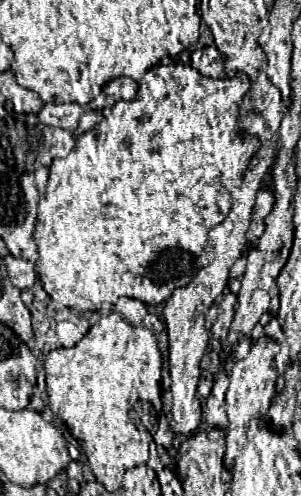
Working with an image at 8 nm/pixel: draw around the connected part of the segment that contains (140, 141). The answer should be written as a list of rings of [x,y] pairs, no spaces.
[[[160,64],[152,66],[138,86],[138,94],[128,102],[116,102],[110,108],[112,118],[104,118],[96,128],[78,136],[74,150],[66,158],[54,158],[50,164],[50,178],[46,184],[46,194],[38,202],[36,226],[34,226],[34,242],[38,244],[38,276],[42,282],[44,292],[54,300],[54,304],[70,308],[78,314],[94,312],[102,304],[116,304],[118,298],[136,298],[146,304],[164,302],[172,290],[188,284],[192,276],[196,276],[196,268],[202,268],[210,262],[208,250],[208,230],[222,224],[228,210],[231,209],[230,186],[242,183],[242,176],[250,164],[250,158],[258,150],[258,142],[246,138],[236,130],[236,116],[238,116],[238,102],[248,90],[248,78],[206,78],[198,74],[188,64]]]

